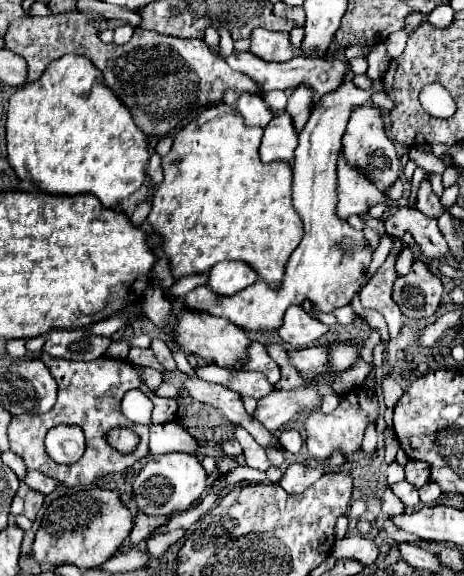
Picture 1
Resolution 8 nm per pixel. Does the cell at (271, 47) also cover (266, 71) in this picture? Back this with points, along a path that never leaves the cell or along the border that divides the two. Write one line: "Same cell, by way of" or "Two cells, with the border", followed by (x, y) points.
Two cells, with the border (250, 51), (255, 56), (261, 58), (261, 60), (266, 60), (269, 62), (286, 62), (296, 57), (306, 57)

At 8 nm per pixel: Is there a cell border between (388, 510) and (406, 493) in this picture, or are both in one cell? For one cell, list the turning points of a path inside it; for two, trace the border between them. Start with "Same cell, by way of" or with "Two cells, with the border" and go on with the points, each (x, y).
Two cells, with the border (390, 488), (393, 491), (393, 494), (396, 494), (397, 498), (399, 498), (399, 500), (403, 502), (408, 511)

